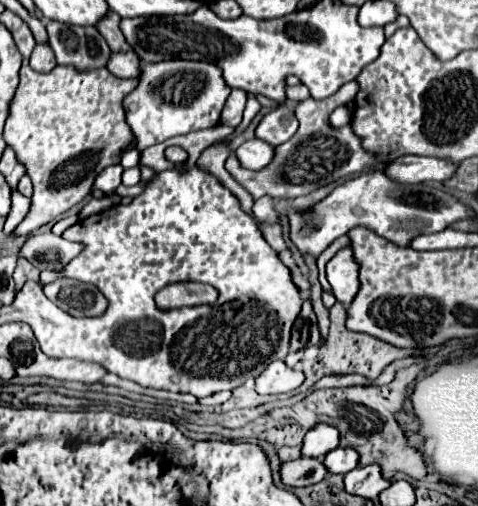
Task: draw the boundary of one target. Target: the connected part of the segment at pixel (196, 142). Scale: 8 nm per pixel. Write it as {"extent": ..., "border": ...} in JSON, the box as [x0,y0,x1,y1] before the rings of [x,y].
{"extent":[167,125,235,172],"border":[[[217,125],[217,127],[207,129],[207,131],[197,131],[197,133],[191,133],[191,135],[181,135],[181,137],[169,139],[167,145],[179,145],[179,147],[183,147],[183,149],[187,151],[188,161],[180,167],[180,171],[184,172],[196,164],[197,157],[199,157],[207,147],[211,147],[211,145],[217,143],[219,139],[229,137],[233,131],[235,131],[233,127]]]}

